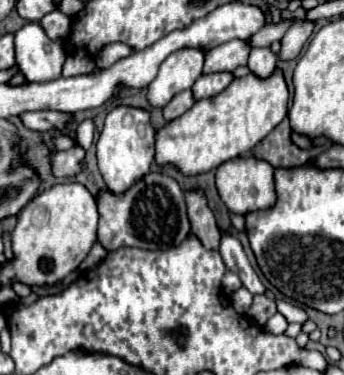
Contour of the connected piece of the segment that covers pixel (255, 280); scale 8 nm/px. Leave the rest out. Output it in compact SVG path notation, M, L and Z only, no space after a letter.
M223 234L223 236L221 236L219 254L221 254L225 266L241 278L243 286L245 286L251 294L265 294L265 286L261 284L259 276L257 276L255 270L251 268L249 260L247 260L247 256L245 256L245 252L243 252L243 246L241 246L241 242L239 242L237 238L233 238L233 236L229 236L229 234Z

